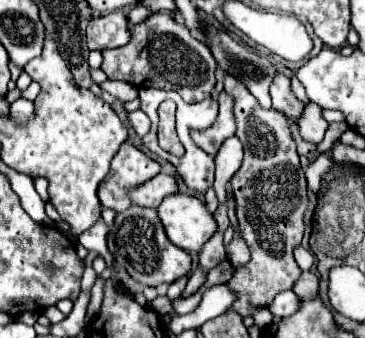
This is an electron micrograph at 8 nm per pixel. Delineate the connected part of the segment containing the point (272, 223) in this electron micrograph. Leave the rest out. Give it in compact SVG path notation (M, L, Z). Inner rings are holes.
M225 76L225 92L235 98L237 138L245 148L243 164L231 178L231 188L237 202L239 232L251 250L251 260L235 268L235 274L227 284L237 292L237 302L231 310L241 316L251 316L251 308L267 306L277 292L293 288L293 282L301 274L301 268L293 258L293 248L301 244L305 230L305 172L299 166L299 156L285 116L277 110L261 108L257 98L235 76Z

